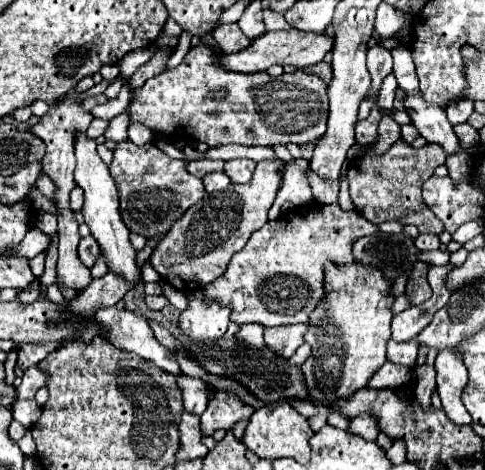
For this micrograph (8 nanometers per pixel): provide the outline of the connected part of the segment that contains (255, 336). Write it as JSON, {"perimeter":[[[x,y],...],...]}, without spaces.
{"perimeter":[[[244,324],[240,334],[236,334],[238,342],[246,342],[250,346],[264,346],[262,342],[262,330],[264,326],[258,326],[258,324]]]}

